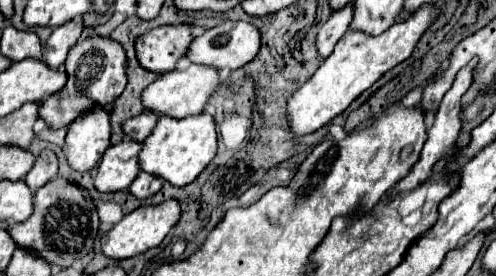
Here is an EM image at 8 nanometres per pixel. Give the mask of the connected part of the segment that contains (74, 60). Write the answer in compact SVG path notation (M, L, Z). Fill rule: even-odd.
M91 36L81 40L69 50L69 56L63 64L63 70L67 74L65 86L59 90L59 94L47 98L39 106L39 118L45 120L49 128L67 128L73 124L79 116L91 112L95 106L111 106L117 96L121 96L127 78L125 78L125 50L119 42L111 38Z

